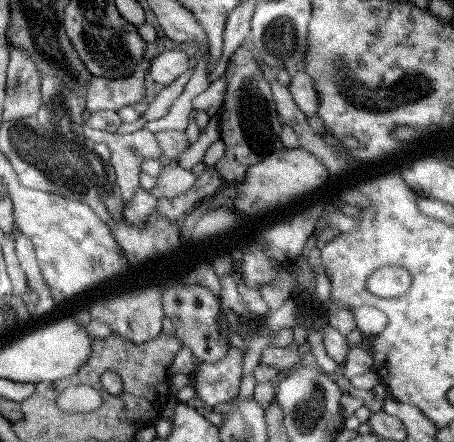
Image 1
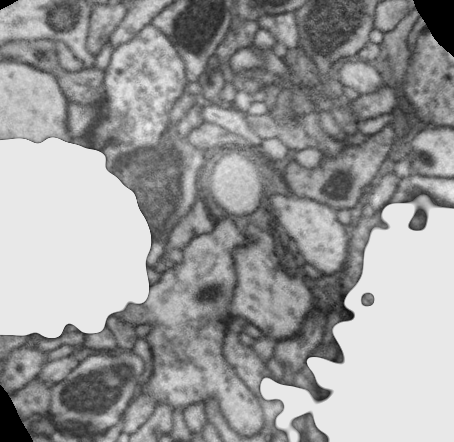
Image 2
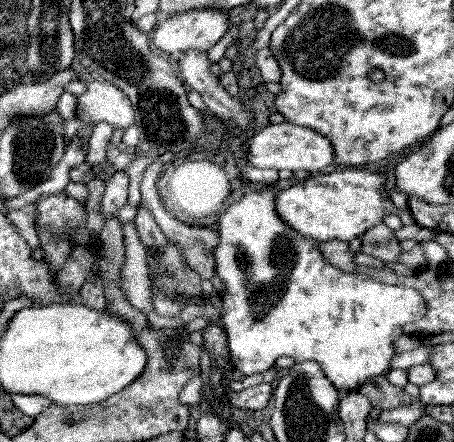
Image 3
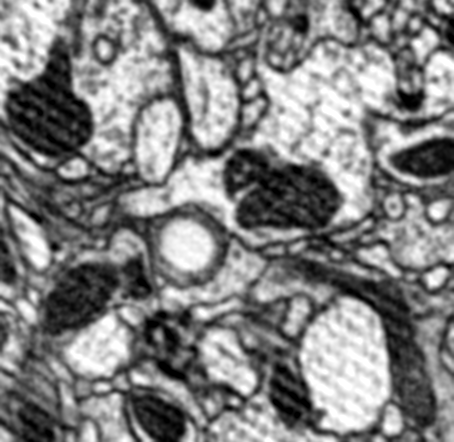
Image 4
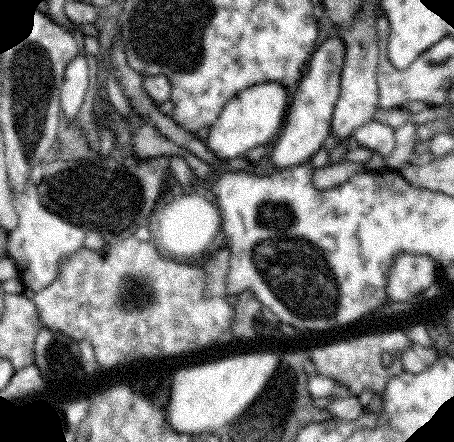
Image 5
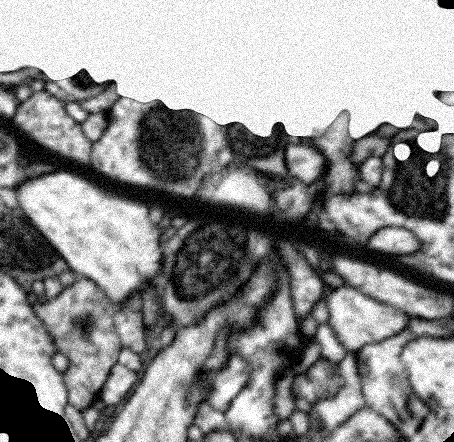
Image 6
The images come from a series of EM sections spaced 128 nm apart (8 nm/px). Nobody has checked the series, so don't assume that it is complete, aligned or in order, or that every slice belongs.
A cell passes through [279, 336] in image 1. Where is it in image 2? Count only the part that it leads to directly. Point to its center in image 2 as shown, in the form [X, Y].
[123, 335]

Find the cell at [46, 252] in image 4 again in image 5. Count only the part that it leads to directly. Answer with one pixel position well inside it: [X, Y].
[74, 87]

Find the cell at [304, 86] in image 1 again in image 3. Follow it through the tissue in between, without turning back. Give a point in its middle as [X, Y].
[270, 72]

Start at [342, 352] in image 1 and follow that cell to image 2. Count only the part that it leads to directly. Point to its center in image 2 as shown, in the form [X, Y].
[139, 411]

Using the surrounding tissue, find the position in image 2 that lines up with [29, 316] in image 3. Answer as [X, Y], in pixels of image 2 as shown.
[48, 94]

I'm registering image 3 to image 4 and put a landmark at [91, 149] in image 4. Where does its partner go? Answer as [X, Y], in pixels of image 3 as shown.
[290, 81]

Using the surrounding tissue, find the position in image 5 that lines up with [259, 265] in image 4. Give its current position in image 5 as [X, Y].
[229, 299]

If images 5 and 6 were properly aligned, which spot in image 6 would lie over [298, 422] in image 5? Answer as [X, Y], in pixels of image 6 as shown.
[20, 276]

